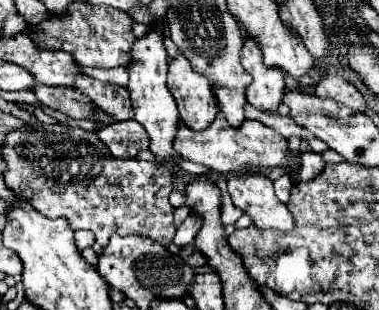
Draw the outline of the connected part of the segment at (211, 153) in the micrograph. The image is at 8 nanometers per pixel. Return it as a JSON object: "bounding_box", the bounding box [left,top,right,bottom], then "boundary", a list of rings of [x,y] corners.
{"bounding_box":[174,113,300,179],"boundary":[[[218,113],[210,129],[204,131],[194,131],[188,129],[184,123],[178,127],[178,135],[174,141],[174,149],[188,161],[200,163],[210,167],[216,173],[222,175],[240,175],[240,173],[256,173],[264,169],[274,169],[274,167],[284,167],[288,169],[288,175],[294,179],[296,171],[300,169],[300,157],[294,157],[286,137],[276,133],[274,129],[266,127],[260,121],[244,121],[240,129],[234,129],[226,123],[224,115]]]}

